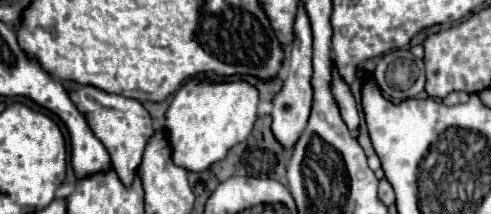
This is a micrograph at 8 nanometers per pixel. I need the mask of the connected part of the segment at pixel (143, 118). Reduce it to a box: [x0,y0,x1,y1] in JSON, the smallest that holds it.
[68,83,154,187]

